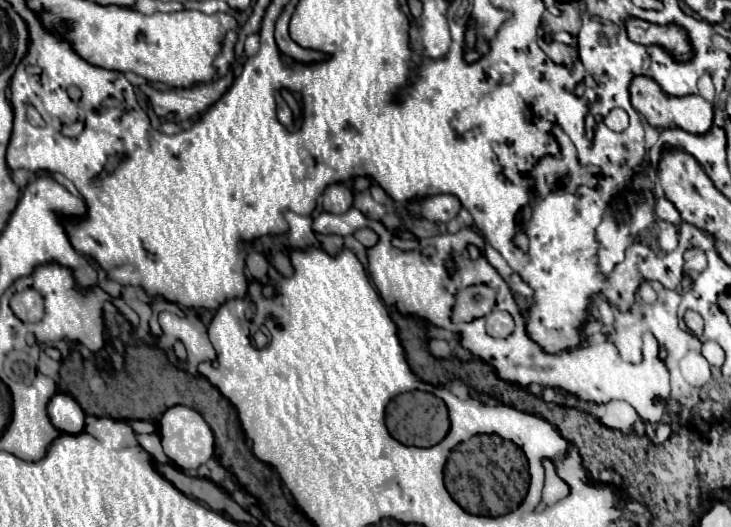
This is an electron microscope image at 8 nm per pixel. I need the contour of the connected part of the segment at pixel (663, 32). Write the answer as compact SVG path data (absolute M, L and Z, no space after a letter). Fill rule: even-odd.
M628 17L626 31L630 41L640 45L662 45L680 61L692 55L686 31L676 25L654 25L638 17Z

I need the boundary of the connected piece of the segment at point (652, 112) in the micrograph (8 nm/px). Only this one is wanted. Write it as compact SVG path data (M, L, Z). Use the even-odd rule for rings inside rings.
M634 77L630 89L630 101L632 107L636 111L640 111L648 123L656 129L664 129L664 127L680 127L688 133L696 133L702 135L710 129L712 125L712 115L714 115L714 107L712 103L708 103L706 99L702 99L700 95L688 95L688 97L668 97L662 93L662 89L656 85L656 81L652 81L652 77Z

